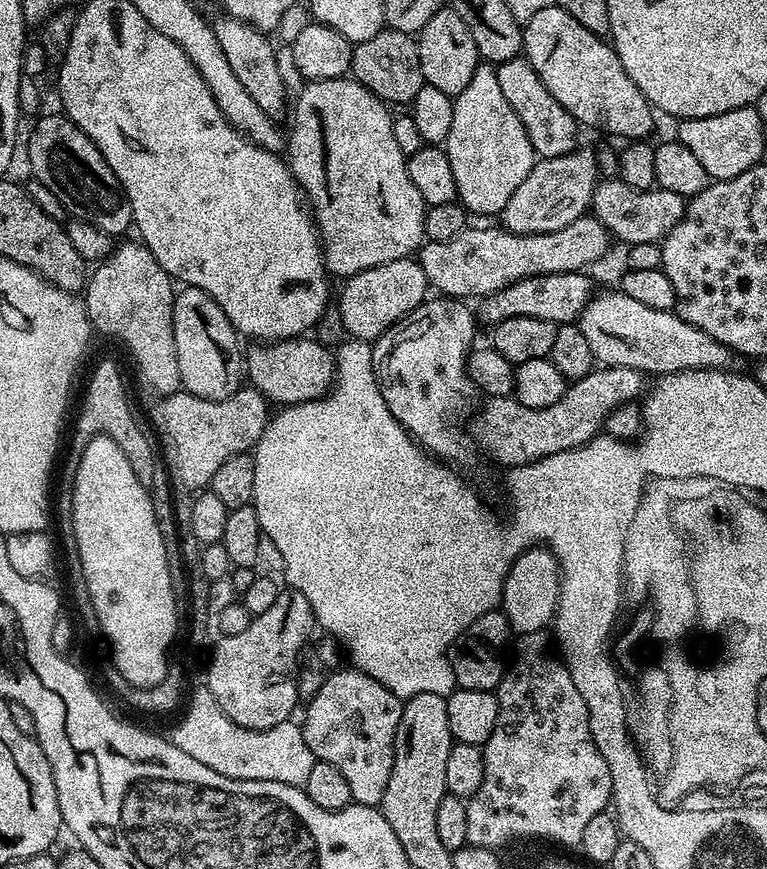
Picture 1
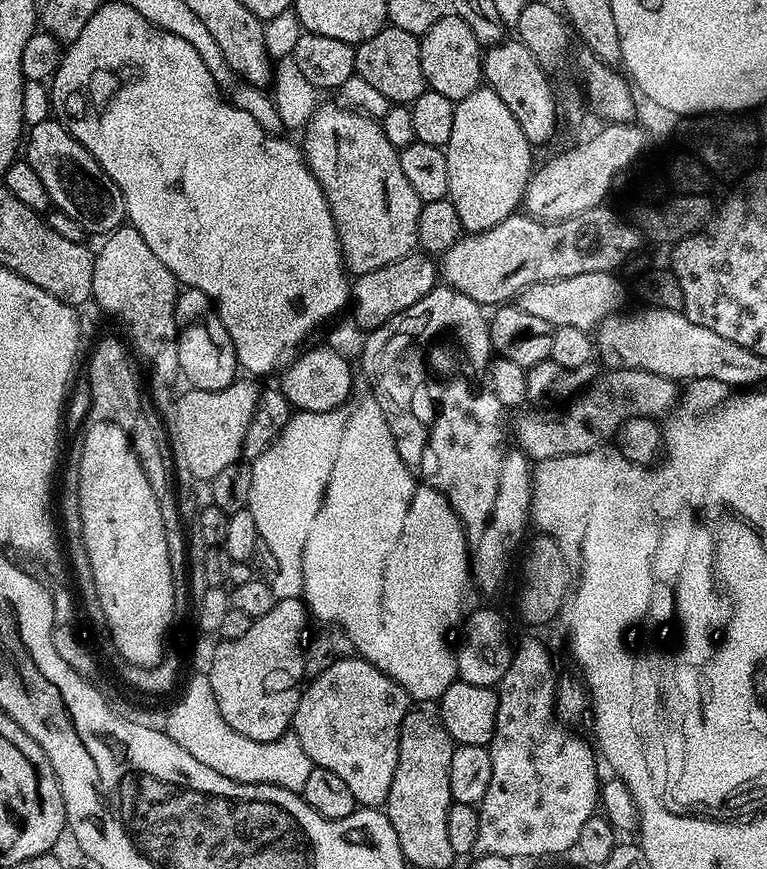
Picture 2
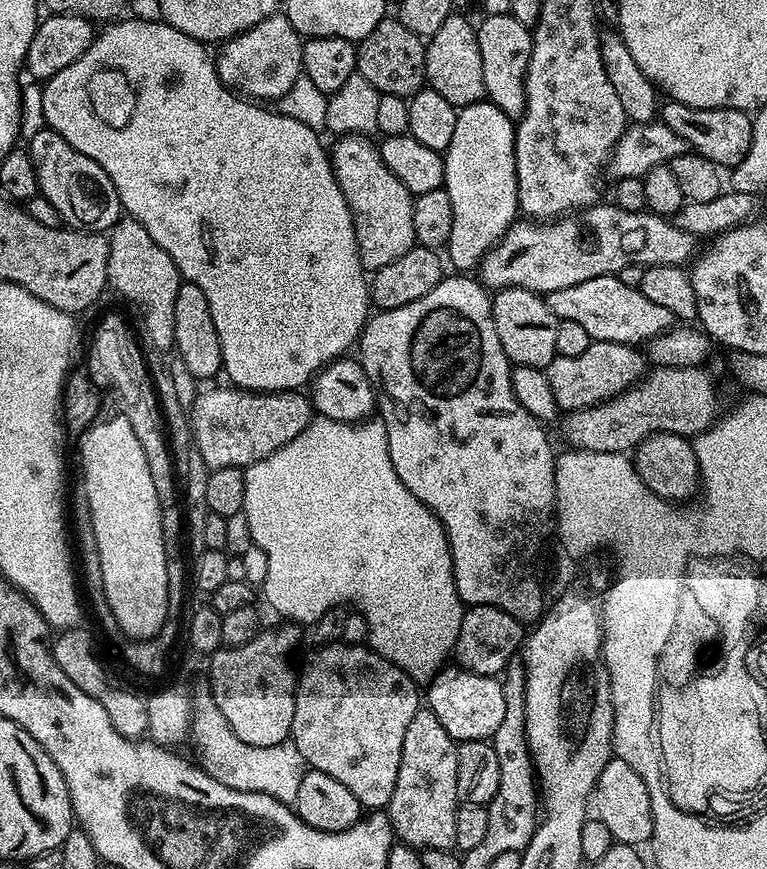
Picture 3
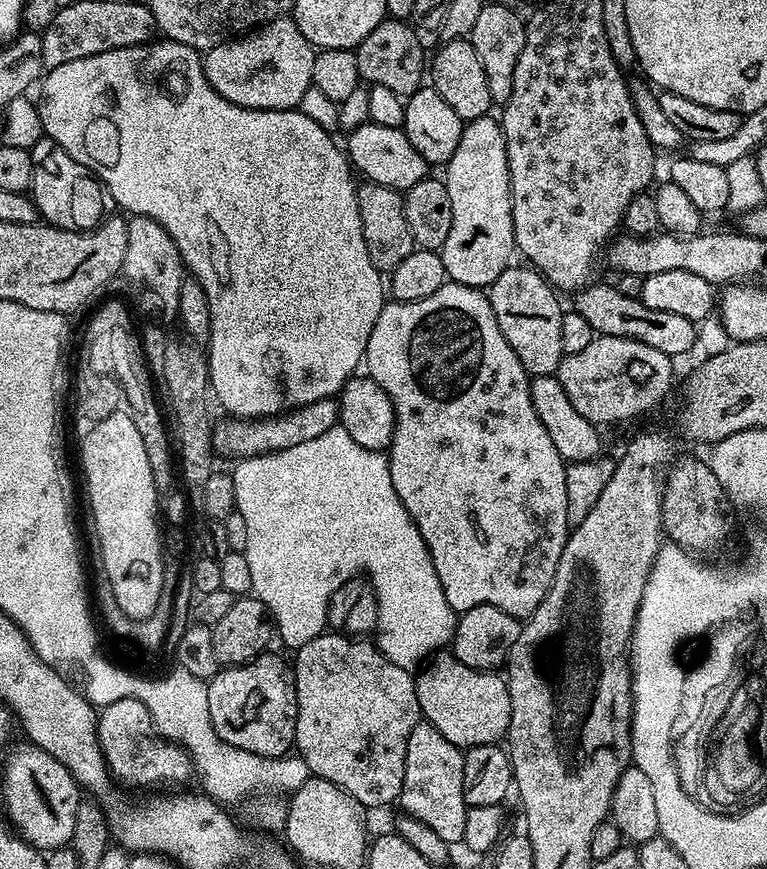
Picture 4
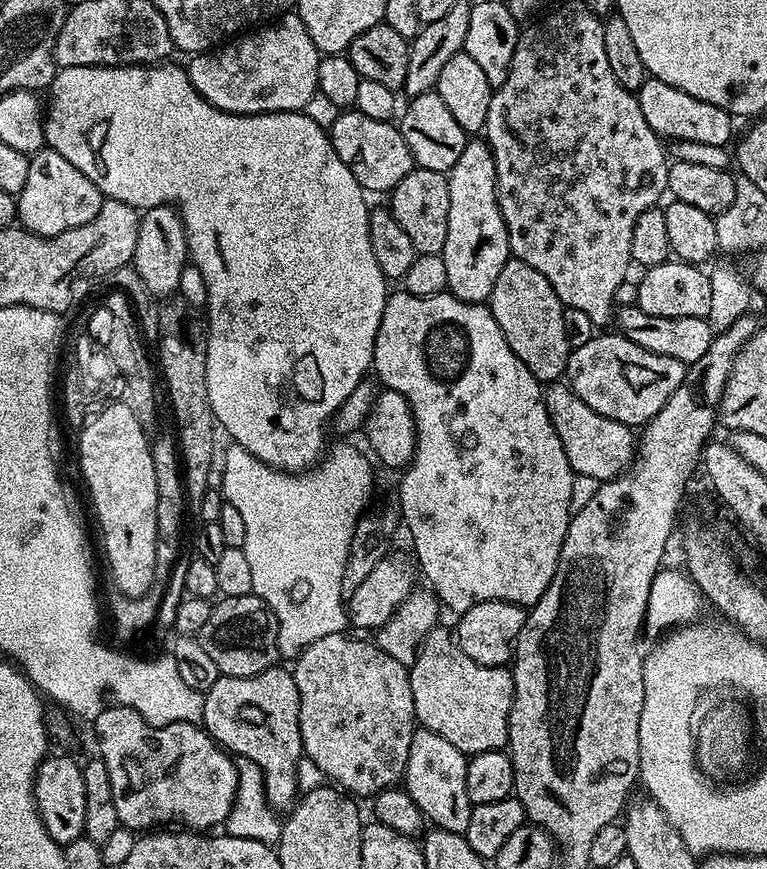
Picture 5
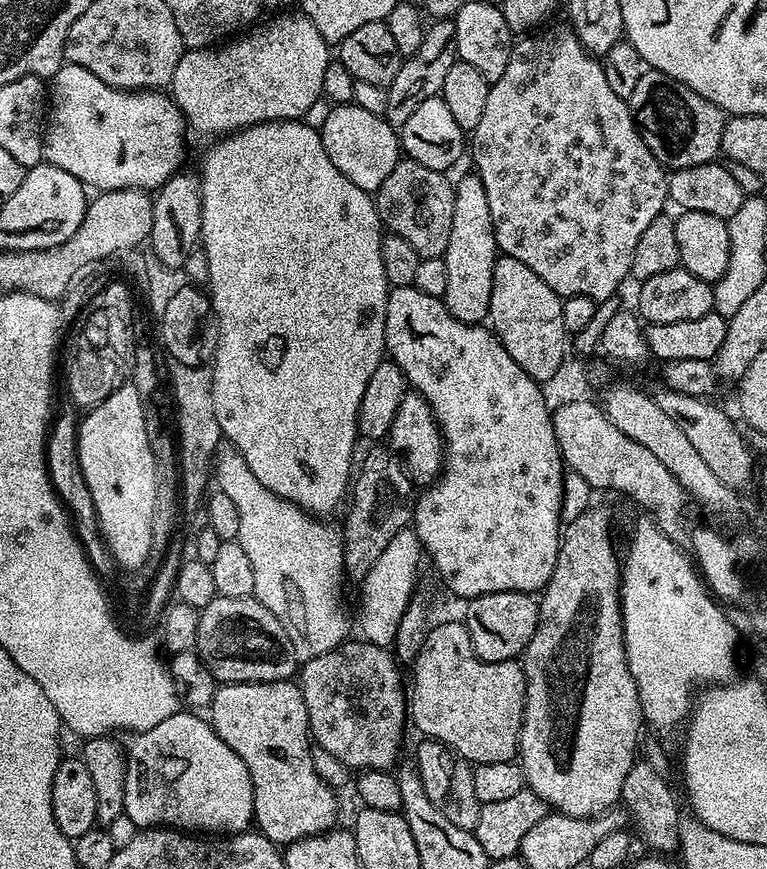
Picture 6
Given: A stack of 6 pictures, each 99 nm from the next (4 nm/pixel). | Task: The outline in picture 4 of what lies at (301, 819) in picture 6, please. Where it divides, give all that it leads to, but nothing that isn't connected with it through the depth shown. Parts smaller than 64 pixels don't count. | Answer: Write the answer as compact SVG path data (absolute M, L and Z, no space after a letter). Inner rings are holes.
M271 654L256 656L248 664L221 667L207 685L210 722L222 742L265 758L284 758L293 751L298 698L296 674L289 661Z

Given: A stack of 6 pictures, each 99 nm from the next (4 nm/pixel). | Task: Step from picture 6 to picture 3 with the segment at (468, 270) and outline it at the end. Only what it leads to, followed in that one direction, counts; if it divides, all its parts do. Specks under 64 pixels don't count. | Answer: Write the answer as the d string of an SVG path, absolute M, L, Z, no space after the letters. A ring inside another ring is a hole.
M481 102L457 111L454 138L450 138L450 146L442 153L443 187L450 194L450 207L454 210L454 223L446 245L446 260L456 267L453 269L479 269L489 250L495 248L508 229L517 223L520 203L515 145L516 124L513 117L502 114L498 106Z

